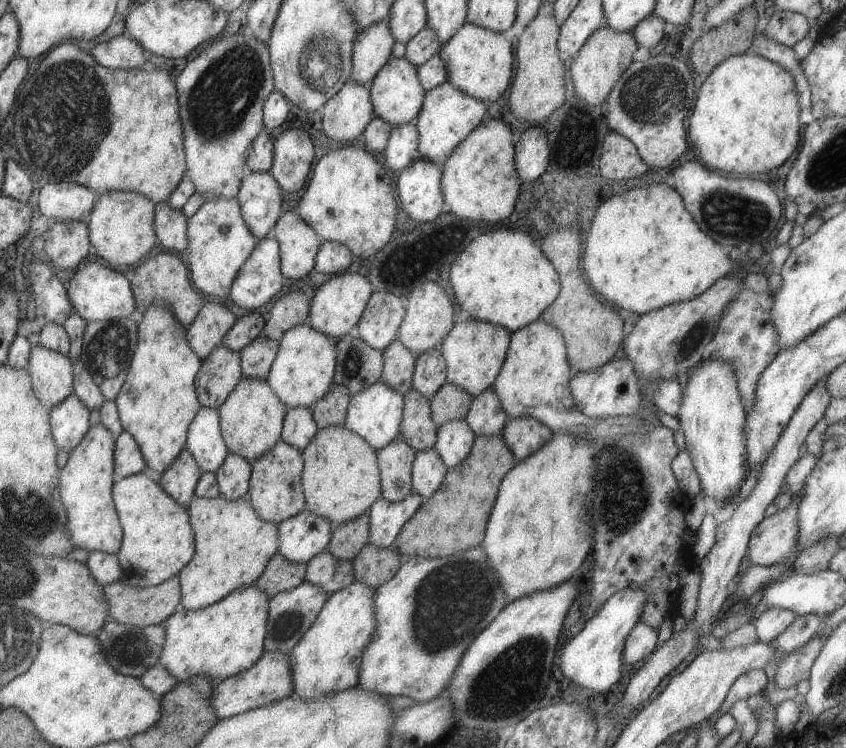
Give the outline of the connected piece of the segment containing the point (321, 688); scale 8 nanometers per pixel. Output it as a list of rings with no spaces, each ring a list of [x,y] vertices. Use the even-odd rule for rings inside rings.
[[[356,580],[350,586],[333,592],[312,628],[288,652],[293,666],[293,690],[304,700],[343,691],[359,684],[362,655],[377,629],[375,594],[374,587]]]

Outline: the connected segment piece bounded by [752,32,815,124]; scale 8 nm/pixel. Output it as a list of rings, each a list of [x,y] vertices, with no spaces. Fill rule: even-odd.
[[[757,32],[753,38],[753,46],[756,54],[780,64],[792,73],[795,80],[796,90],[799,94],[800,122],[802,124],[812,124],[815,116],[812,114],[812,95],[810,83],[805,75],[803,66],[800,64],[796,52],[792,47],[781,42],[769,39],[761,32]]]

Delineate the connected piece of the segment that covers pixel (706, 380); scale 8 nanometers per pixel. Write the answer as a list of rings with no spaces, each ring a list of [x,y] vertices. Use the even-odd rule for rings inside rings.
[[[722,359],[702,360],[700,366],[683,388],[683,397],[677,414],[694,468],[699,474],[703,493],[712,497],[719,507],[728,504],[733,492],[740,489],[748,470],[743,428],[747,412],[738,388],[733,366]]]

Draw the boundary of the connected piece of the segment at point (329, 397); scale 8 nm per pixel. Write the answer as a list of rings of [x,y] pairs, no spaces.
[[[332,383],[328,392],[312,405],[313,417],[318,428],[330,425],[344,425],[351,394],[346,386]]]

